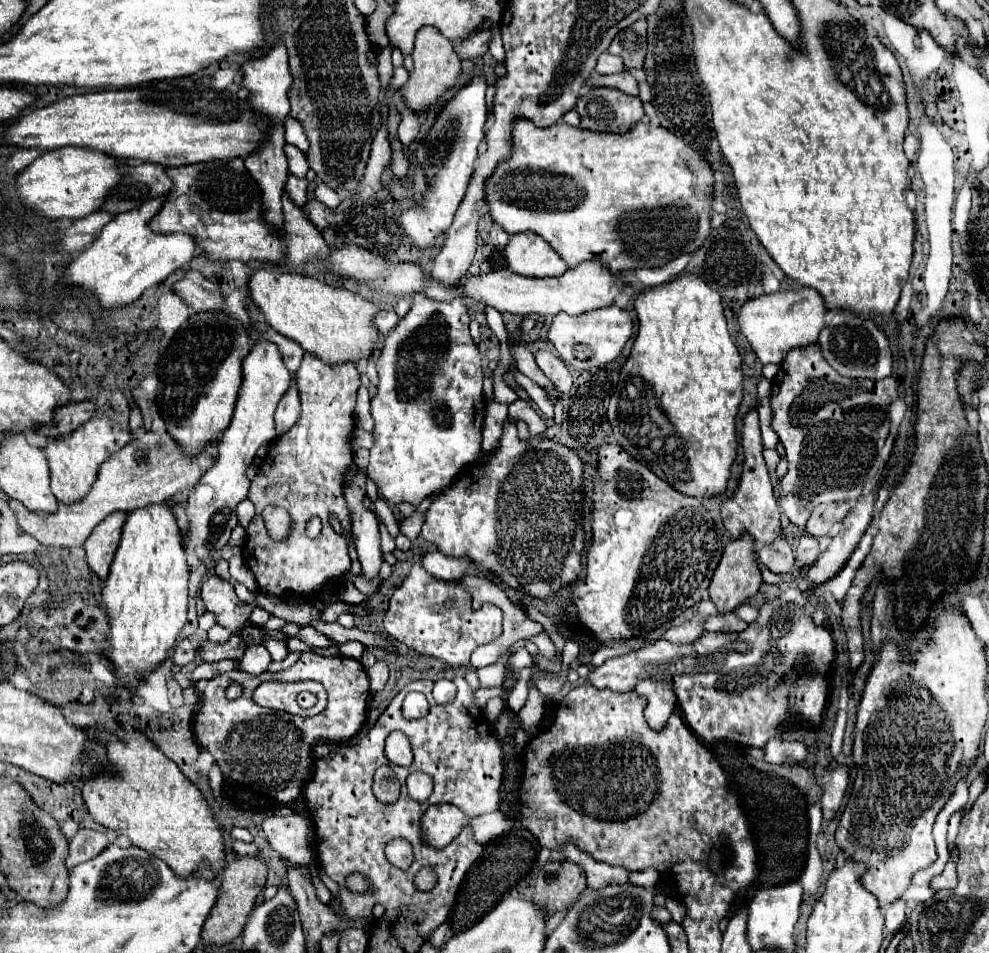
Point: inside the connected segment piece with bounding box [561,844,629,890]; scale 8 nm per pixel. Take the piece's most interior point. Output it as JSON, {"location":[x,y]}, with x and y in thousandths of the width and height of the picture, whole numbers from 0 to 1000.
{"location":[605,917]}

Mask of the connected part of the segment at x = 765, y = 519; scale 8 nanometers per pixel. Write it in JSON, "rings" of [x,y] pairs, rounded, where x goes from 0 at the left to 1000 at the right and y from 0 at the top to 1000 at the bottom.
{"rings":[[[757,430],[751,437],[749,466],[751,466],[751,474],[753,474],[751,497],[749,497],[747,510],[741,516],[741,520],[733,523],[729,527],[729,544],[731,544],[731,550],[739,558],[741,565],[745,565],[749,558],[757,558],[765,569],[778,571],[784,565],[784,558],[790,554],[790,550],[788,550],[788,531],[786,531],[786,525],[782,518],[782,508],[780,508],[778,493],[776,493],[771,476],[769,476],[771,468],[769,468],[765,430]]]}

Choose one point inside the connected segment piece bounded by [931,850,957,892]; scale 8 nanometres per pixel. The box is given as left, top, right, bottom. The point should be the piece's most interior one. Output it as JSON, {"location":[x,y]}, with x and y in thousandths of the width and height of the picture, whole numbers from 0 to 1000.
{"location":[959,922]}

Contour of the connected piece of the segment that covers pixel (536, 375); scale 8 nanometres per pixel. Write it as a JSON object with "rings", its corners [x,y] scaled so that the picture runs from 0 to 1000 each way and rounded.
{"rings":[[[525,363],[525,365],[523,365],[523,369],[521,369],[521,378],[523,378],[523,386],[525,386],[525,390],[529,390],[531,395],[535,395],[541,403],[545,403],[545,405],[549,405],[549,407],[559,409],[561,413],[565,413],[563,407],[557,403],[557,399],[555,399],[555,397],[547,390],[547,386],[541,382],[539,371],[537,371],[531,363]]]}

